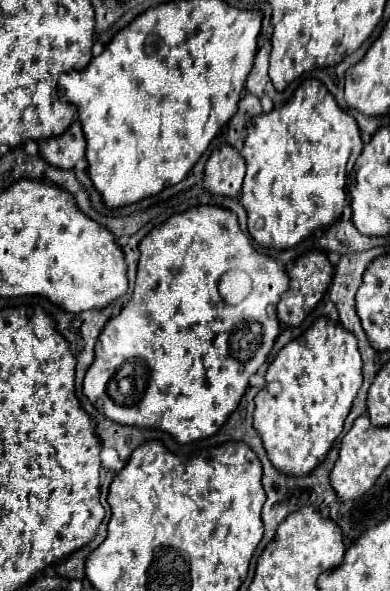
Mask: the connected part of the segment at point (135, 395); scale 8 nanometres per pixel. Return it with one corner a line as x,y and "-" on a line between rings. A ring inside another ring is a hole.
198,205
192,207
184,213
178,213
174,217
170,217
166,223
162,223
160,227
152,229
138,245
140,249
140,263
138,263
138,275
136,275
136,285
134,285
134,293
132,299
122,307
122,311
118,313
118,317
112,317
102,333
96,339
96,359
92,363
92,367
86,371
84,377
84,395
90,399
90,403
108,419
120,423
120,425
136,425
136,427
152,427
152,429
160,429
170,433
178,443
192,443
198,439
206,439
210,435
214,435
224,421
228,419
228,415
238,407
240,397
244,395
246,387
248,387
248,379
252,373
256,373
256,369
268,359
268,353
278,337
278,317
276,317
276,305
282,297
282,293
286,293
288,289
288,273
284,269
284,265
268,255
258,253
248,235
240,229
238,217
236,213
232,213
226,207
214,207
214,205
-
236,267
250,267
250,279
252,279
252,291
250,295
238,303
238,305
228,305
222,301
222,297
218,295
218,281
224,273
228,271
236,271

